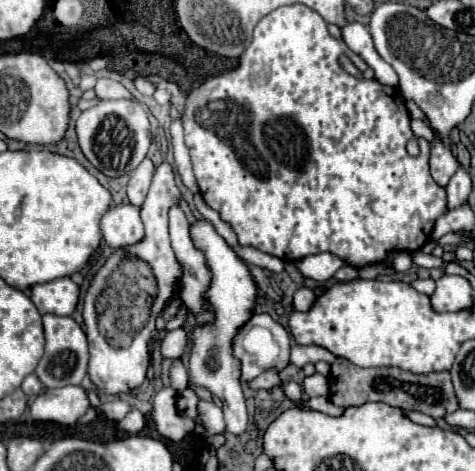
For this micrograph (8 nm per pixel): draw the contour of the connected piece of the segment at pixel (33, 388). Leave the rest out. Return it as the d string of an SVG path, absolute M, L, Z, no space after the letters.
M28 375L28 377L22 381L22 391L24 391L30 399L34 399L34 397L42 391L42 383L40 383L40 379L38 379L36 375Z

